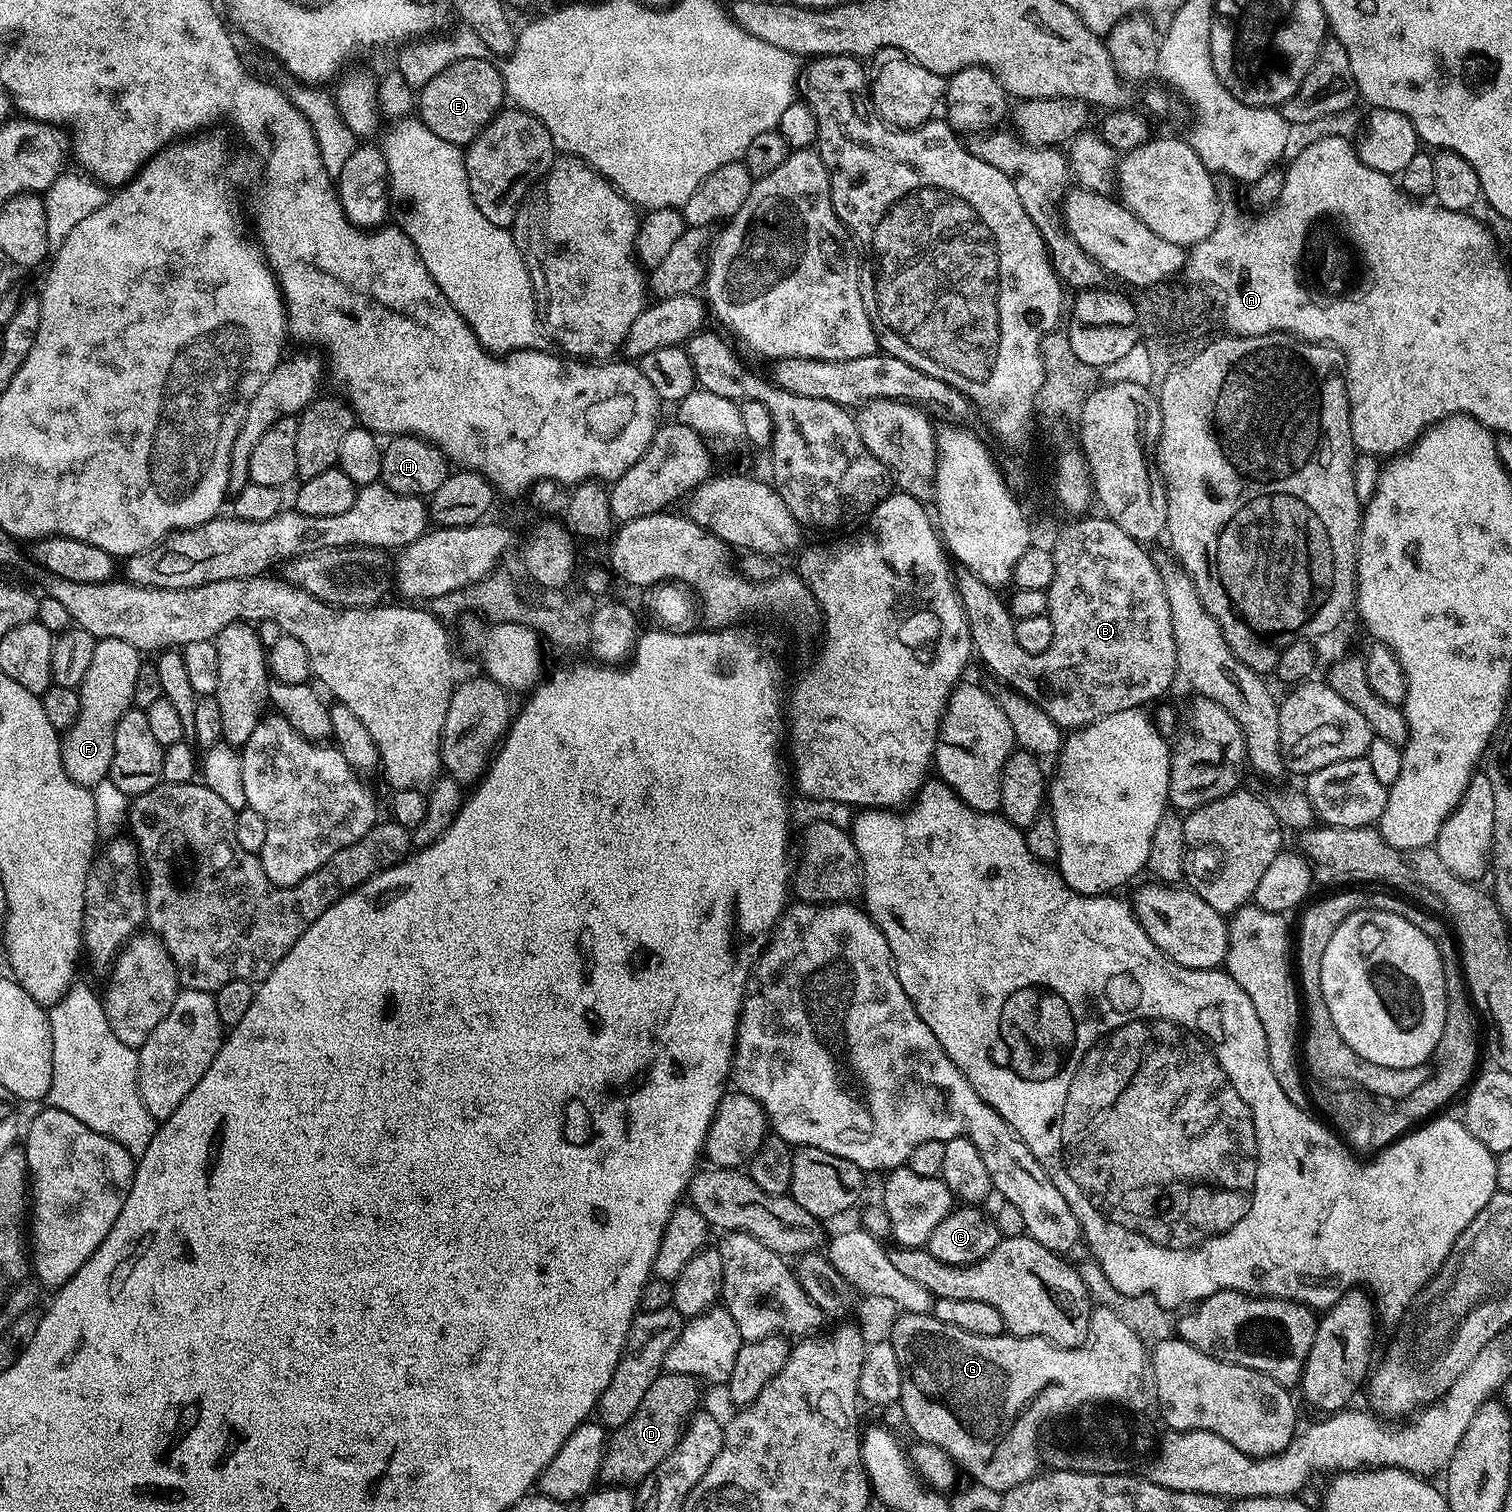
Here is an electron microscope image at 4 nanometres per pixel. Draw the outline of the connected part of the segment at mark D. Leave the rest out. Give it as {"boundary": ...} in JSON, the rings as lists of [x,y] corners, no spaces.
{"boundary":[[[665,1370],[658,1378],[654,1378],[654,1383],[651,1384],[650,1390],[646,1390],[646,1398],[642,1398],[642,1406],[638,1406],[634,1418],[630,1418],[630,1422],[626,1422],[611,1433],[606,1444],[604,1464],[600,1467],[599,1479],[608,1486],[636,1486],[640,1481],[645,1480],[656,1469],[658,1462],[662,1462],[662,1458],[666,1458],[666,1454],[670,1454],[670,1450],[678,1446],[686,1426],[701,1407],[700,1387],[702,1387],[701,1381],[690,1374]]]}

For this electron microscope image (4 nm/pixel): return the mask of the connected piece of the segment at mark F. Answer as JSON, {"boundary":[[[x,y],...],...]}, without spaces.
{"boundary":[[[106,638],[96,641],[94,658],[86,670],[86,678],[82,678],[80,687],[80,709],[78,722],[66,733],[63,733],[60,753],[62,766],[66,766],[66,774],[74,778],[82,787],[95,789],[95,784],[105,783],[108,780],[110,762],[114,762],[114,730],[129,708],[133,707],[134,682],[138,682],[138,670],[142,663],[142,653],[139,648],[130,646],[130,642],[122,642],[122,638]]]}

